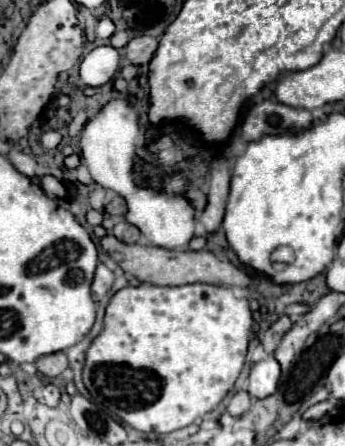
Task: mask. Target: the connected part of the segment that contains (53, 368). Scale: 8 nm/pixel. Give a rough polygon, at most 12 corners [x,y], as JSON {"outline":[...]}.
{"outline":[[64,353],[40,357],[34,365],[42,375],[58,377],[68,369]]}

